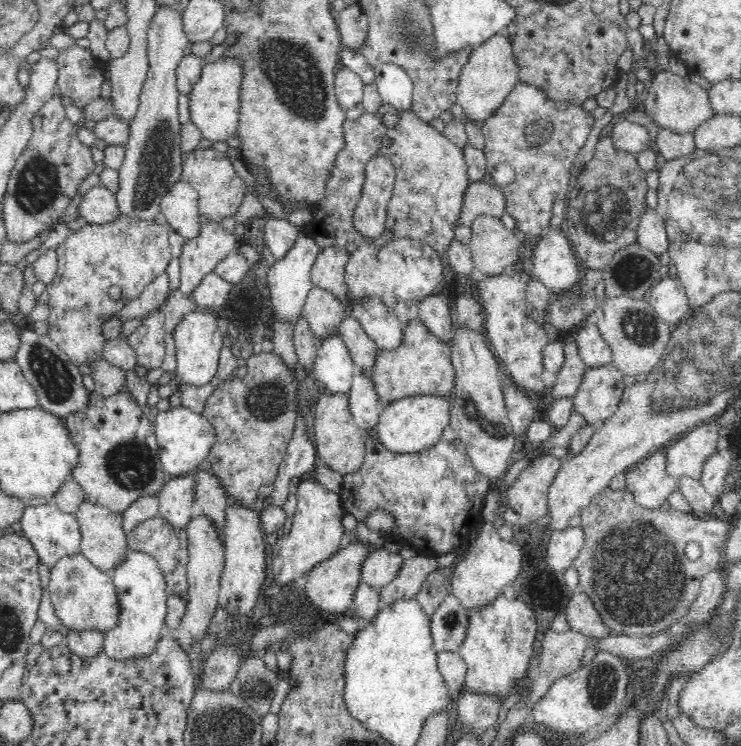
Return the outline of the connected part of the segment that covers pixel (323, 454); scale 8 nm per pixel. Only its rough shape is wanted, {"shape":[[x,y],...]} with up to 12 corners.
{"shape":[[347,393],[314,406],[317,456],[340,474],[365,462],[368,432]]}

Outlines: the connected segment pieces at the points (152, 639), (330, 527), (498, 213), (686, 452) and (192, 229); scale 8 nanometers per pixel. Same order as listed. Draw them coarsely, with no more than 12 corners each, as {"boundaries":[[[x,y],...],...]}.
{"boundaries":[[[130,550],[109,572],[117,623],[116,659],[149,653],[167,613],[157,561]],[[302,481],[284,539],[269,548],[269,600],[334,556],[345,512]],[[484,180],[465,186],[456,225],[505,214],[503,191]],[[715,417],[664,450],[668,474],[699,479],[716,452]],[[180,178],[160,213],[184,239],[199,231],[198,191]]]}

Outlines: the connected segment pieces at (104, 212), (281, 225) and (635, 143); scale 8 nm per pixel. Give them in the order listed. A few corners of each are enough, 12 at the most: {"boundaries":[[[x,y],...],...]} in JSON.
{"boundaries":[[[103,184],[80,198],[78,217],[106,224],[118,216],[116,199]],[[273,213],[263,244],[275,259],[290,250],[299,228]],[[626,119],[614,123],[609,139],[634,154],[647,149],[646,127]]]}

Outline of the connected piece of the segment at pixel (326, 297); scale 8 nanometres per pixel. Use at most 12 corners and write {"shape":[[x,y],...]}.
{"shape":[[318,286],[301,310],[317,341],[336,334],[344,300]]}

